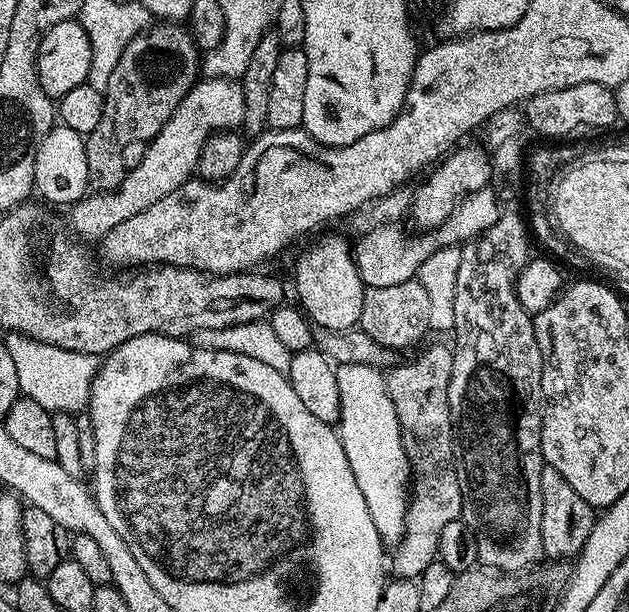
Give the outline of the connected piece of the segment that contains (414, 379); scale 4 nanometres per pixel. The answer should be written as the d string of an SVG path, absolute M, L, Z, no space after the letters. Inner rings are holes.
M449 343L434 344L426 348L415 360L407 364L395 363L385 373L388 394L396 406L396 418L400 422L404 450L408 454L410 463L410 475L412 487L410 490L410 502L406 505L406 521L402 537L398 539L398 545L392 549L394 556L393 575L399 580L417 581L419 576L432 566L432 562L438 557L440 534L448 522L459 519L462 515L462 495L460 494L460 478L456 478L456 466L454 465L454 427L450 417L450 403L448 402L448 386L452 378L452 362L454 350Z

